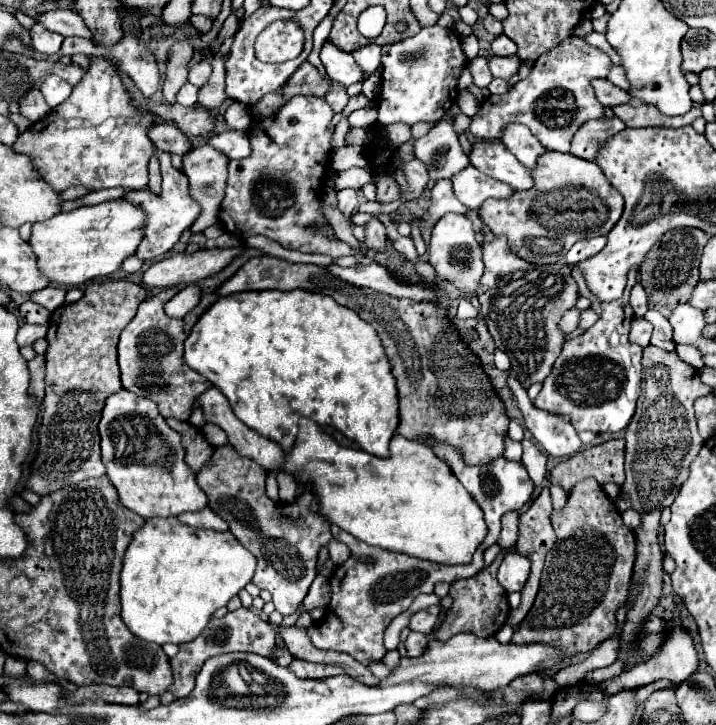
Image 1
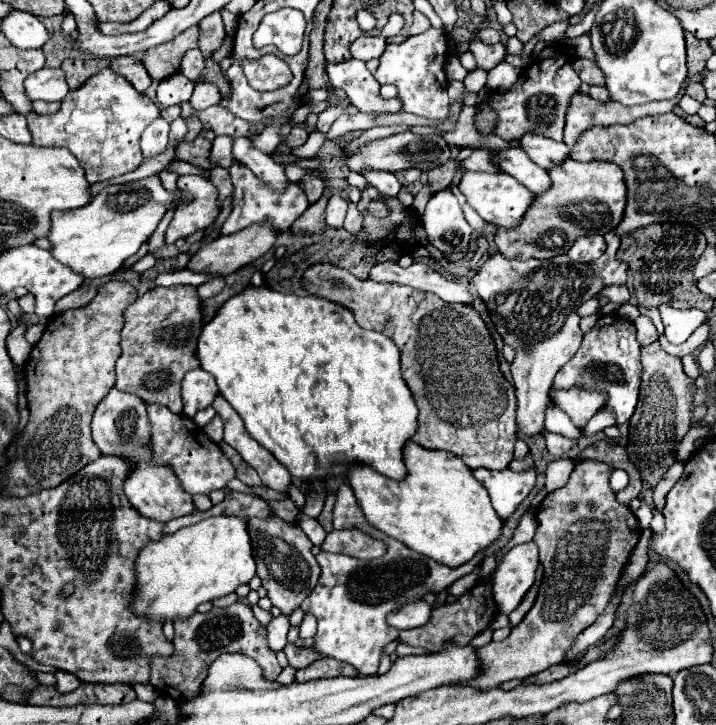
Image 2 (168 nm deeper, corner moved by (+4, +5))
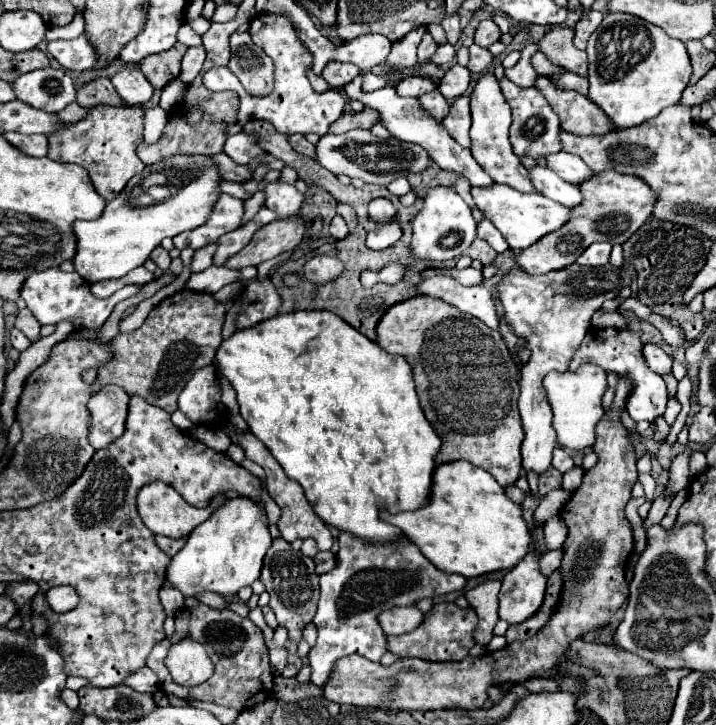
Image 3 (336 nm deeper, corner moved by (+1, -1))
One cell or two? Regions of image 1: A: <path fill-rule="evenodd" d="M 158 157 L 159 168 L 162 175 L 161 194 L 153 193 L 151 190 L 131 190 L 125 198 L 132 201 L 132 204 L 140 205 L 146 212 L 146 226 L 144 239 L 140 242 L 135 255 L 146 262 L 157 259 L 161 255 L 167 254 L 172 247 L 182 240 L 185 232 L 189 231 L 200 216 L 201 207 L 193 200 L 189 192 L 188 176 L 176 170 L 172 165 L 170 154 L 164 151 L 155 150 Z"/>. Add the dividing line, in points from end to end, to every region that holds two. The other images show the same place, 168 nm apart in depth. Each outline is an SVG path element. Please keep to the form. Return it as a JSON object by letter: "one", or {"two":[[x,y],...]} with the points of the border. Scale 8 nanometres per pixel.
{"A":"one"}

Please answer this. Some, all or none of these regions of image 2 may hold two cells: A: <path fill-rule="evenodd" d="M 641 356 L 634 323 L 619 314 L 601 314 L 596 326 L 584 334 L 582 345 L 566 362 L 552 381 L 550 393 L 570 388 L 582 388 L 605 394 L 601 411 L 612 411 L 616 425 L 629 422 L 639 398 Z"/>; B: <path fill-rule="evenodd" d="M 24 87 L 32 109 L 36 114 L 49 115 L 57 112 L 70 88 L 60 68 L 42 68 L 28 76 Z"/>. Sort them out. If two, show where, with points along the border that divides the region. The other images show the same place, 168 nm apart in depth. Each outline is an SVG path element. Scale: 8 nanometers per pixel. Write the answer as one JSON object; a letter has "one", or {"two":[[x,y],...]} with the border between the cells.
{"A":"one","B":{"two":[[33,101],[47,101],[60,101]]}}

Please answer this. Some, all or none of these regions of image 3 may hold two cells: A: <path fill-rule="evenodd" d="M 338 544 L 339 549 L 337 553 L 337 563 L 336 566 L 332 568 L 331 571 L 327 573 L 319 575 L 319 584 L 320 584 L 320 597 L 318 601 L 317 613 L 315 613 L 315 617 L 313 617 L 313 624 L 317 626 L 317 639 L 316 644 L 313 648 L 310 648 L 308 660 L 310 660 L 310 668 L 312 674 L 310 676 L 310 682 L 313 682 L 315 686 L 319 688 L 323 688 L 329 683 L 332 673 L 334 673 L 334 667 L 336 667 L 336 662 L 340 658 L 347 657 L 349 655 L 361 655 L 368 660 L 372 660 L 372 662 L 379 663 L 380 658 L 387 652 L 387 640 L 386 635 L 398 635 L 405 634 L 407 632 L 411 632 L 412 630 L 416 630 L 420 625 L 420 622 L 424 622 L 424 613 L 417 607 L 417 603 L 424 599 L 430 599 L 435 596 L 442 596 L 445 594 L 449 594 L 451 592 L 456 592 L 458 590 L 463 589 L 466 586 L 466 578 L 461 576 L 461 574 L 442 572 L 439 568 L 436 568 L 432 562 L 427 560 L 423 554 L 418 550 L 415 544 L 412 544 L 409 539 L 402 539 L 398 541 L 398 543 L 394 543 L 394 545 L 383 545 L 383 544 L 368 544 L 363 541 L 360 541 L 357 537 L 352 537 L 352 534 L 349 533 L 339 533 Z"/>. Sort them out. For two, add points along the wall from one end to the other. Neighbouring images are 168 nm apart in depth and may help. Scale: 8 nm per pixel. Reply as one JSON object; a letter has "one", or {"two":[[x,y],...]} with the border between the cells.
{"A":{"two":[[415,605],[392,606],[384,609],[378,615],[377,620],[385,635]]}}

